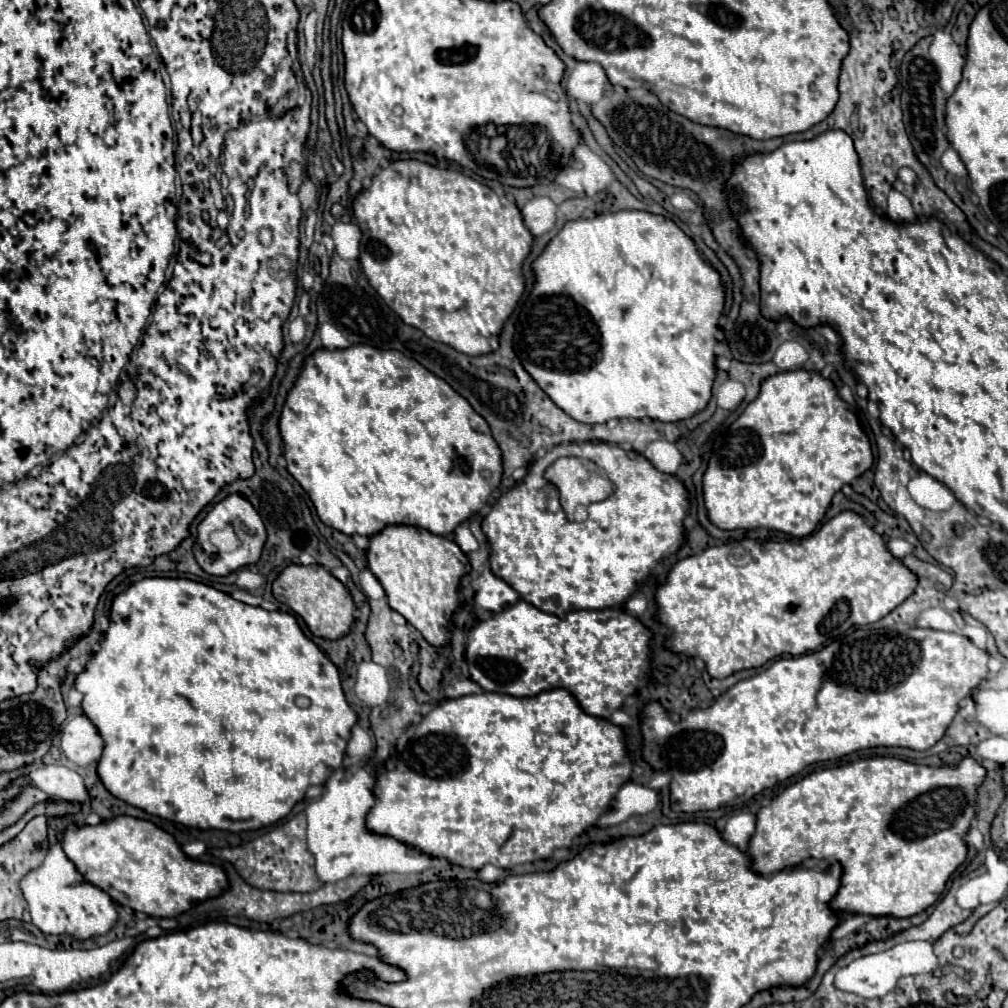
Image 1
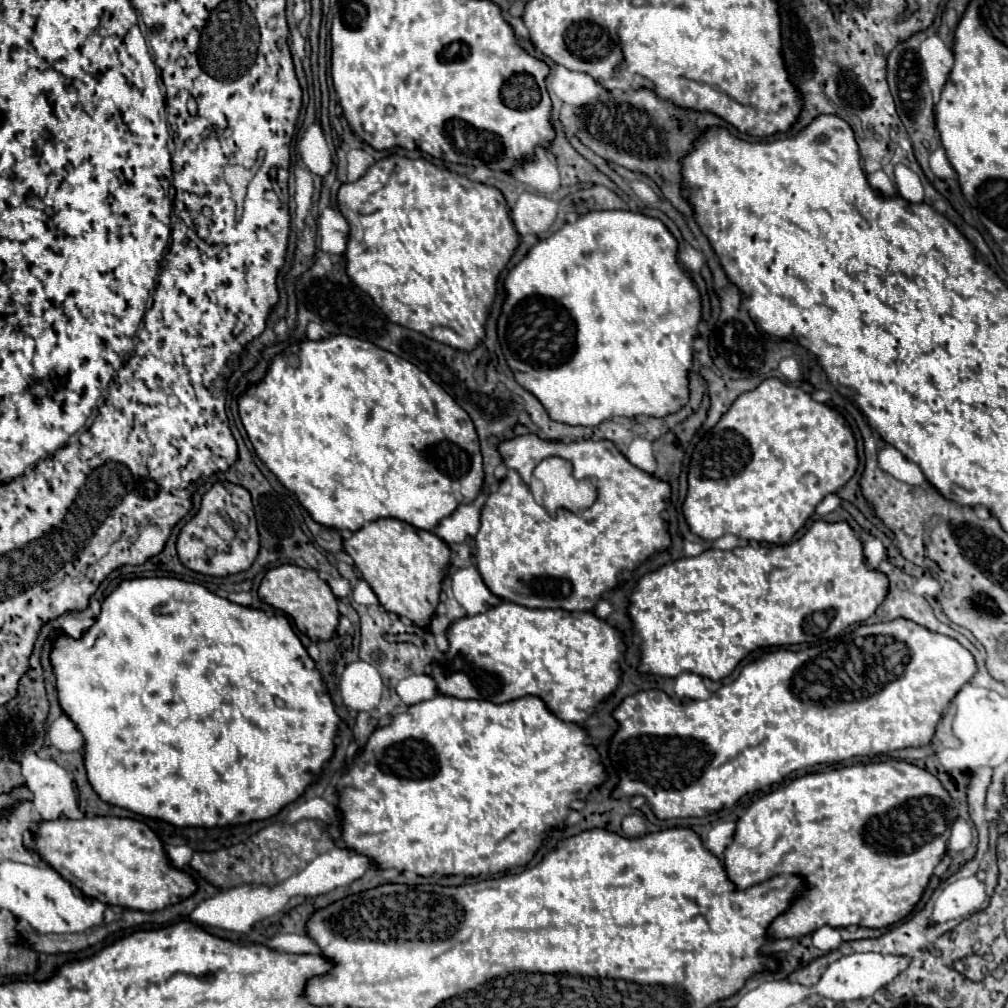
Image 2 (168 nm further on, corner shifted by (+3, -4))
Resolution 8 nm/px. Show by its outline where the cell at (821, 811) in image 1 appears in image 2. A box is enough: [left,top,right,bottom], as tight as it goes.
[724,761,952,939]

